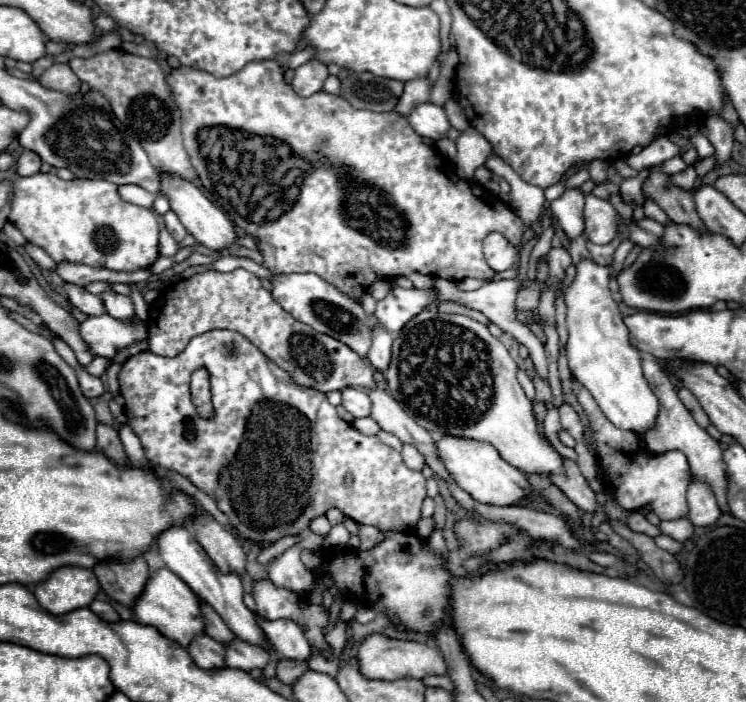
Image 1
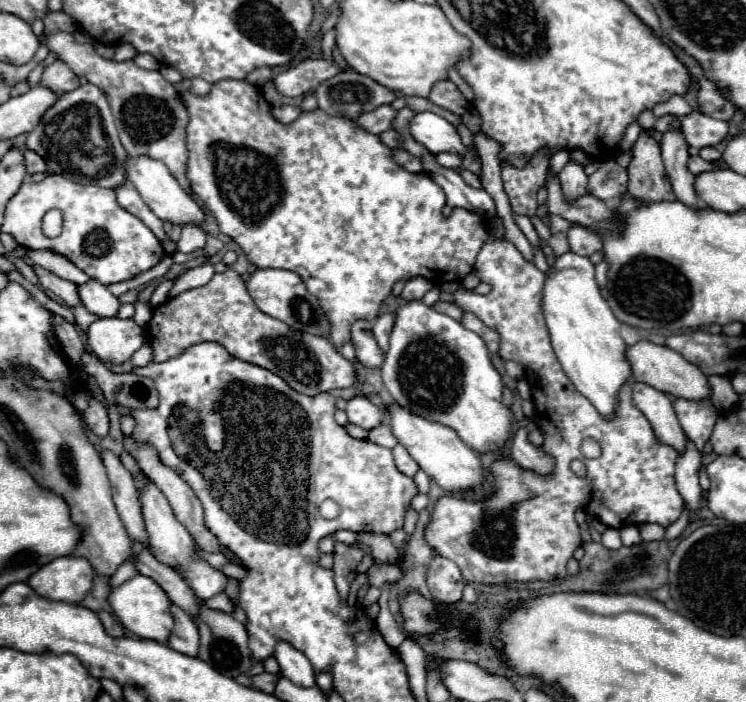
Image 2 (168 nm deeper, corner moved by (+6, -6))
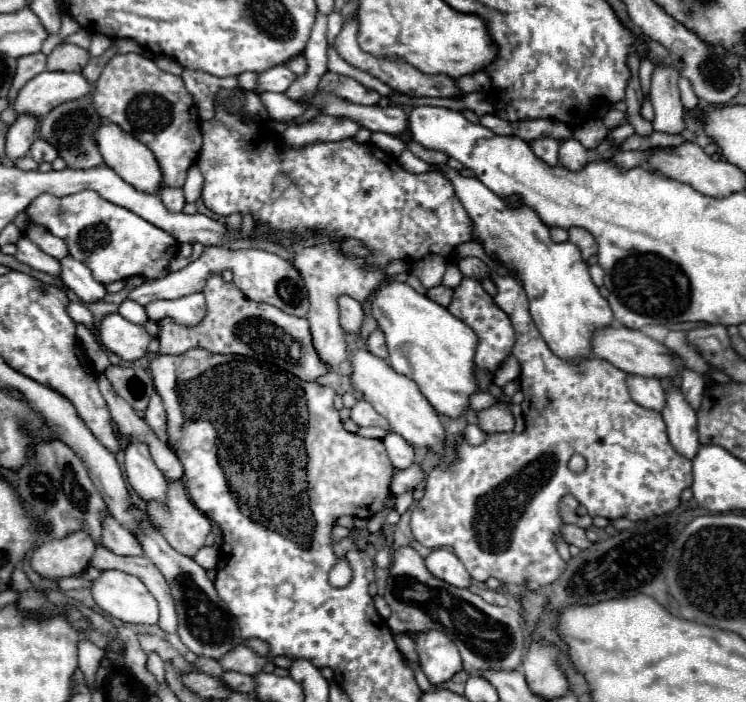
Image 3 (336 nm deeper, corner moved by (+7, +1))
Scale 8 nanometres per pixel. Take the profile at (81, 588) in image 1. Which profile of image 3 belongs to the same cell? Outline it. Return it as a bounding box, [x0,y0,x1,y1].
[32,531,96,579]

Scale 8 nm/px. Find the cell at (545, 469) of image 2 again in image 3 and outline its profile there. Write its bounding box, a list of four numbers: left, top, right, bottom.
[464,423,486,445]

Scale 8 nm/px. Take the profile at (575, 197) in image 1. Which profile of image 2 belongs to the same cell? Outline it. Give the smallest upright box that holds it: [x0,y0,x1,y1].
[559,162,587,202]

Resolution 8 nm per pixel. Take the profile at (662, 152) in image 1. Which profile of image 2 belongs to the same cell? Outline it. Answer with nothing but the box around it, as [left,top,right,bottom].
[681,112,729,148]

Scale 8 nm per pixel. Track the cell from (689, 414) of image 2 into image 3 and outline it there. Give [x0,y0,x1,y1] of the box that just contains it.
[682,369,704,409]

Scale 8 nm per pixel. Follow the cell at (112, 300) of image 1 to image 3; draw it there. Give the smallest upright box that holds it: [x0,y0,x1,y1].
[60,255,106,303]

